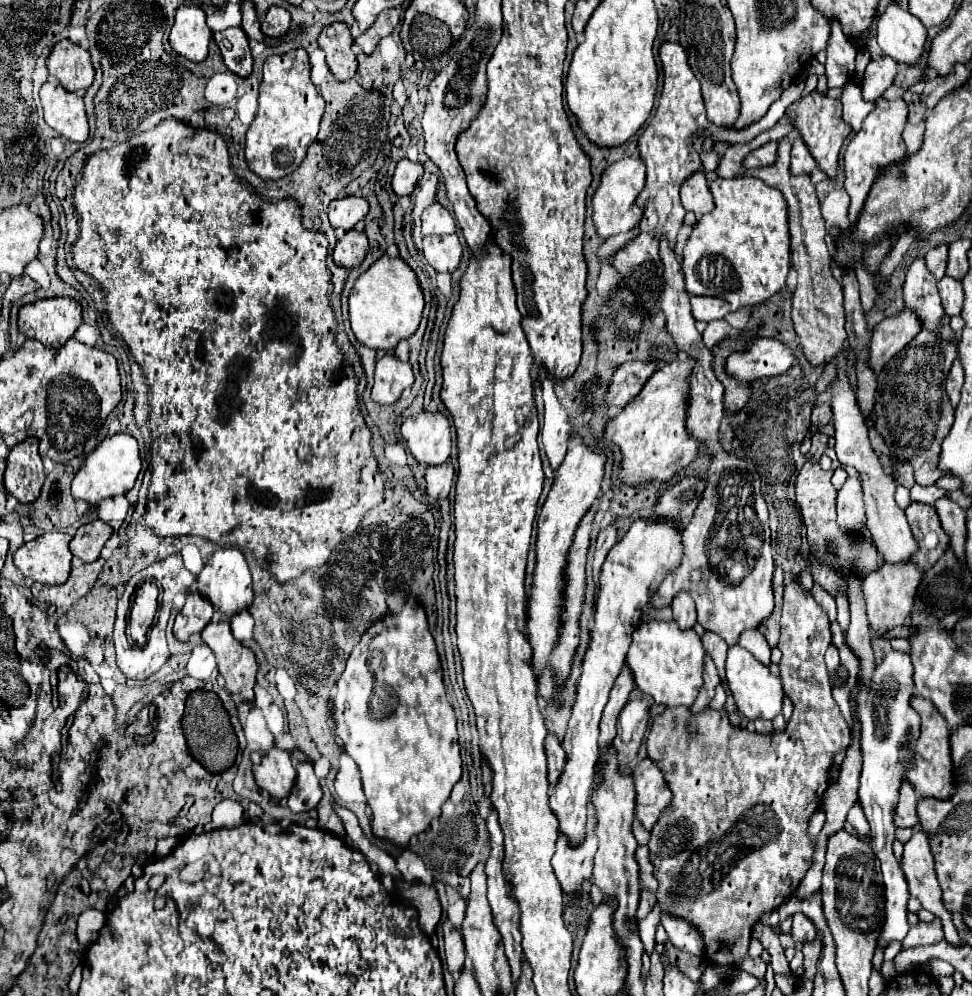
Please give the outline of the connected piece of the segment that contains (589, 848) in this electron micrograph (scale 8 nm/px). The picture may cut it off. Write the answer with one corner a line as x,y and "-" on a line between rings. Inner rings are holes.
589,798
585,840
581,844
573,846
565,834
559,834
559,838
557,838
557,850
555,850
551,864
563,886
563,894
567,894
567,896
575,896
581,890
583,880
587,880
591,876
593,858
597,852
595,828
597,828
597,810
593,806
593,800

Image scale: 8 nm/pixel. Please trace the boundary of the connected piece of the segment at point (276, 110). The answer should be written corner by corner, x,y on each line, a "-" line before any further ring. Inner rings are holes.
303,48
283,56
269,56
263,66
259,88
259,110
247,130
245,158
249,168
263,180
289,176
301,164
309,144
319,132
319,120
325,110
325,100
311,82
311,64

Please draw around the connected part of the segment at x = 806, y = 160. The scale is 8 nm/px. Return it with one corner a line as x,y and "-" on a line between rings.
793,134
791,144
793,144
793,148
791,148
791,174
793,174
793,176
811,174
813,168
817,166
817,162
815,162
813,156
809,154
805,142
799,140
797,134

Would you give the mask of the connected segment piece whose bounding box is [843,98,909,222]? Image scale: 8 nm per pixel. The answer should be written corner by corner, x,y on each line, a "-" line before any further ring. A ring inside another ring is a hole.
879,98
879,100
875,100
873,112
863,120
863,128
851,138
851,142
845,150
845,156
843,156
843,160
845,160
845,190
851,196
851,206
849,206
851,222
857,220
879,170
905,158
907,146
903,140
903,130
907,126
907,114
909,114
909,110
907,110
907,104
903,98
897,98
897,100

